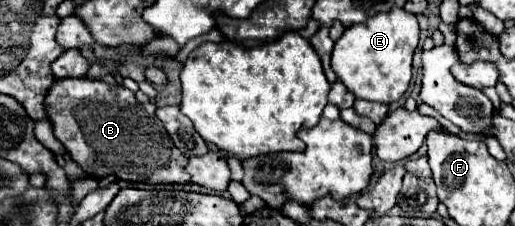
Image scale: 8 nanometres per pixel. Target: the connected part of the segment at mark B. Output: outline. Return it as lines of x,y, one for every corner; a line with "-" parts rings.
65,77
57,79
51,89
45,95
45,109
47,117
53,125
55,137
63,143
63,147
69,151
71,159
81,165
81,169
95,177
113,175
117,179
133,181
133,183
147,183
147,185
159,185
159,183
189,183
189,173
185,171
187,157
175,147
167,131
163,129
163,123
155,115
155,105
151,101
139,101
135,99
135,93
127,91
125,87
111,87
103,81
93,81
85,77

